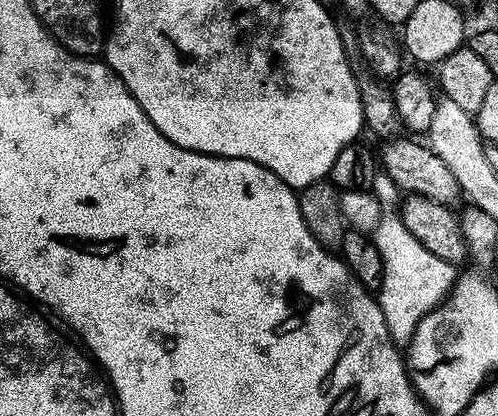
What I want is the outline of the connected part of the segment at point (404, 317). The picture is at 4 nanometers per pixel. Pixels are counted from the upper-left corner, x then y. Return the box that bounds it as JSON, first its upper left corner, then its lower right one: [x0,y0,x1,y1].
[372,214,456,345]

